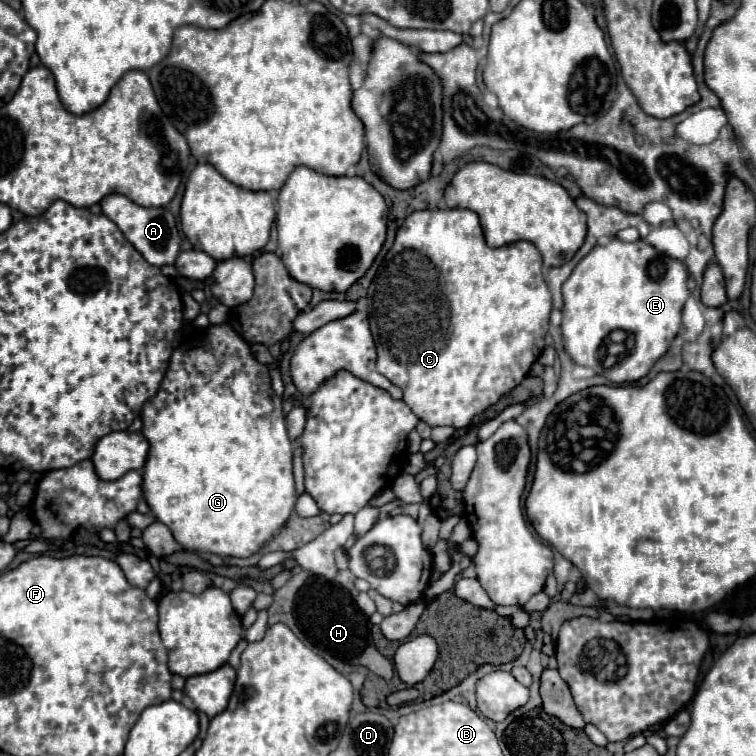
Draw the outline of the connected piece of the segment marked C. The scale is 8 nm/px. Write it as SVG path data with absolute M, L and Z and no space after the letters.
M433 209L433 211L415 211L411 213L401 229L397 231L395 243L389 249L385 257L385 271L391 279L391 285L369 285L367 297L371 301L369 309L369 323L371 333L377 345L377 371L385 375L393 385L397 385L403 391L403 401L413 409L413 413L425 421L427 425L451 425L455 429L467 427L475 415L483 413L487 407L495 405L505 393L509 393L513 387L517 387L525 375L529 373L533 361L541 355L545 347L545 335L549 329L549 313L551 313L551 293L543 279L543 263L537 247L529 241L517 241L499 249L491 249L485 239L479 225L479 217L469 209Z

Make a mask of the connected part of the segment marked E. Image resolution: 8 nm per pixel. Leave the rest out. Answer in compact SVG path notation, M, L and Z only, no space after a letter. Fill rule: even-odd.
M611 239L607 245L595 245L573 269L569 279L563 283L563 321L561 321L561 331L563 331L563 345L565 351L571 355L571 359L577 365L587 365L595 371L601 371L597 375L603 375L611 379L613 383L619 383L619 365L623 363L623 377L621 383L631 383L649 373L653 363L669 349L671 341L681 329L681 309L689 297L687 291L687 269L683 263L677 259L667 259L659 255L649 243L643 239L635 243L625 243L619 239ZM613 329L623 329L627 333L633 333L633 347L625 351L625 355L615 357L613 365L605 365L597 349L601 349L603 339L613 331Z

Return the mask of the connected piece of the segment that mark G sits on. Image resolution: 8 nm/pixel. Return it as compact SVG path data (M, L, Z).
M211 325L207 329L207 343L189 351L181 351L175 349L167 367L167 373L159 385L159 391L155 393L155 397L151 397L141 411L141 421L143 421L143 429L141 433L145 435L145 439L149 441L149 455L143 467L143 497L149 505L149 509L153 511L153 515L165 523L175 541L189 549L189 551L207 551L207 553L215 553L215 555L231 555L231 557L249 557L253 553L259 551L259 547L263 543L269 541L269 537L285 525L285 521L289 519L293 507L295 507L295 499L297 499L297 491L295 491L295 481L293 481L293 443L289 441L287 435L287 427L285 427L285 415L281 411L281 401L275 401L275 391L271 387L271 373L269 367L259 363L251 349L249 343L229 327L229 325Z

